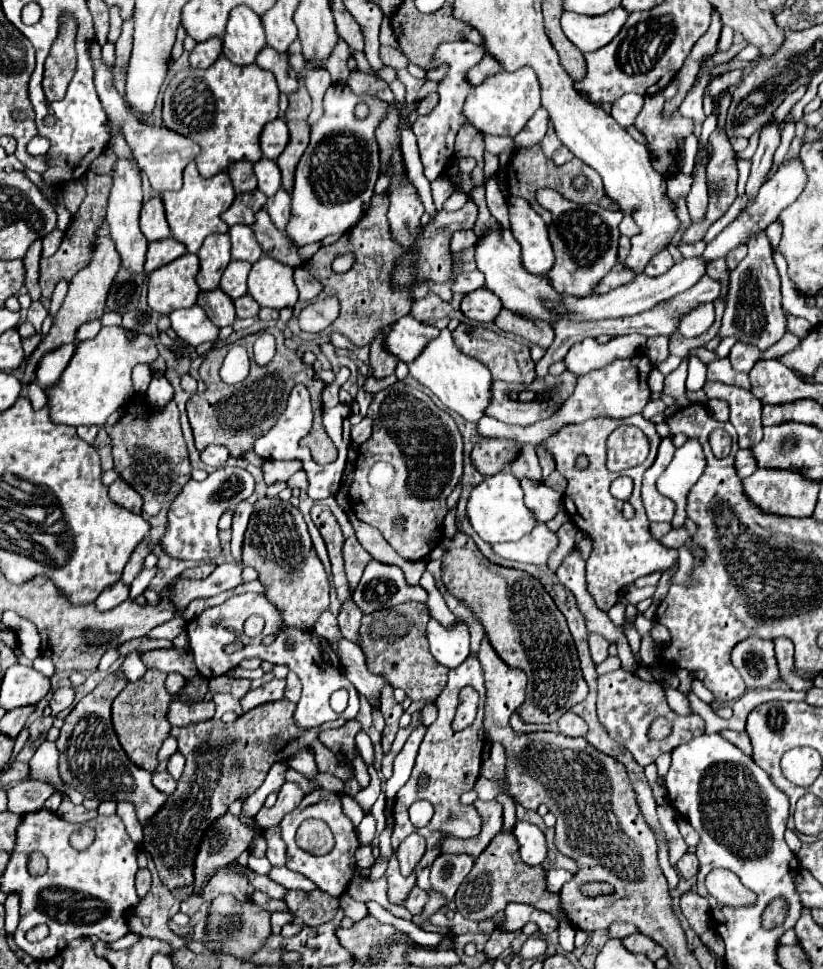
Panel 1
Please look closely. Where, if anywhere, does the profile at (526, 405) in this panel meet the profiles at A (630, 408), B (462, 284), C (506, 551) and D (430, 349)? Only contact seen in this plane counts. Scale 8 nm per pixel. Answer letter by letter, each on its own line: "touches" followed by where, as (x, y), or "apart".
A: touches (537, 420)
B: apart
C: apart
D: touches (489, 397)

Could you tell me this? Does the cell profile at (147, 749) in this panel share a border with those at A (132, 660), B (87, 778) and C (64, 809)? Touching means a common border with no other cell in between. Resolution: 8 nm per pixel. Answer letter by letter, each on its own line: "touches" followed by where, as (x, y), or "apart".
A: touches (139, 678)
B: touches (118, 739)
C: apart

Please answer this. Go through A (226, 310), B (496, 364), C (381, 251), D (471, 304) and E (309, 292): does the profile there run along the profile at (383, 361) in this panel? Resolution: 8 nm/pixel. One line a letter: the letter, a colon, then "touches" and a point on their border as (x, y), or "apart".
A: apart
B: apart
C: touches (376, 335)
D: apart
E: apart

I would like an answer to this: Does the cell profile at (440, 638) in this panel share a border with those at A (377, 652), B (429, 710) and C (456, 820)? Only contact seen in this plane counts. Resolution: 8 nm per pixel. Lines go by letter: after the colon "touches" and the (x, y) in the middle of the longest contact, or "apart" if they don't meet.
A: touches (429, 647)
B: apart
C: touches (460, 664)

